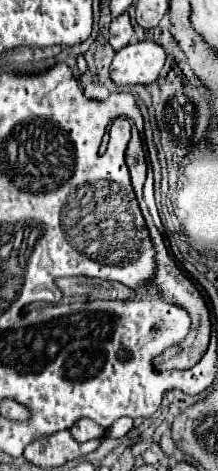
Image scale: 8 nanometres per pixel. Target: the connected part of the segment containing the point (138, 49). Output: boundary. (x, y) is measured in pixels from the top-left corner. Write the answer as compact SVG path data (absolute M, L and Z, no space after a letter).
M132 41L116 51L110 77L116 85L150 85L164 67L166 53L154 41Z

